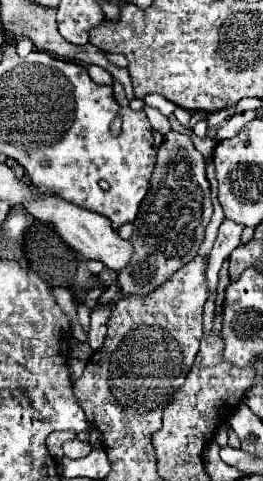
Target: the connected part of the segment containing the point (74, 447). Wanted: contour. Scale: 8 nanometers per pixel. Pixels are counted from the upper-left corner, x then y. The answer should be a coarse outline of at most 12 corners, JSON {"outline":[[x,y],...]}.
{"outline":[[70,439],[62,445],[70,459],[86,457],[92,451],[90,443]]}

